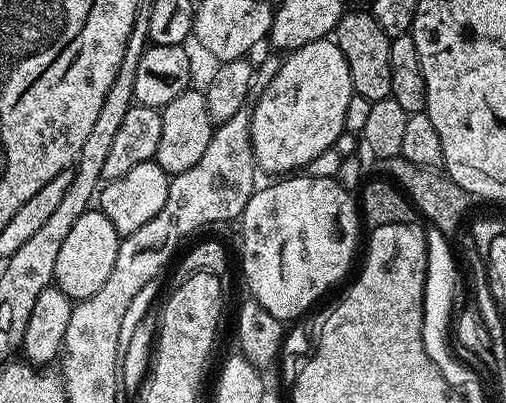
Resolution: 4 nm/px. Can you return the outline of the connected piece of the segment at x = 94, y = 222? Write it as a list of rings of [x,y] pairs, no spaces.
[[[88,211],[72,223],[72,231],[64,235],[64,243],[56,258],[53,284],[71,302],[77,303],[96,295],[100,287],[104,287],[108,275],[112,275],[112,267],[116,267],[116,255],[120,238],[116,227],[108,223],[108,219],[100,211]]]

